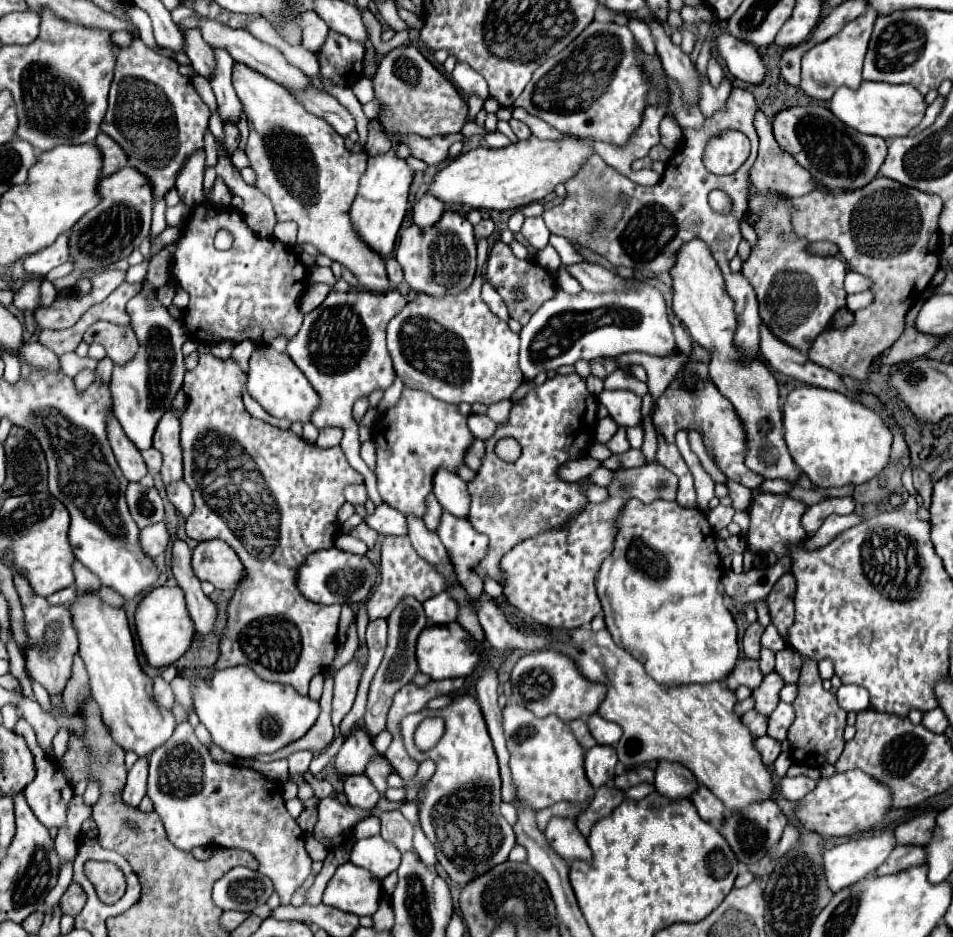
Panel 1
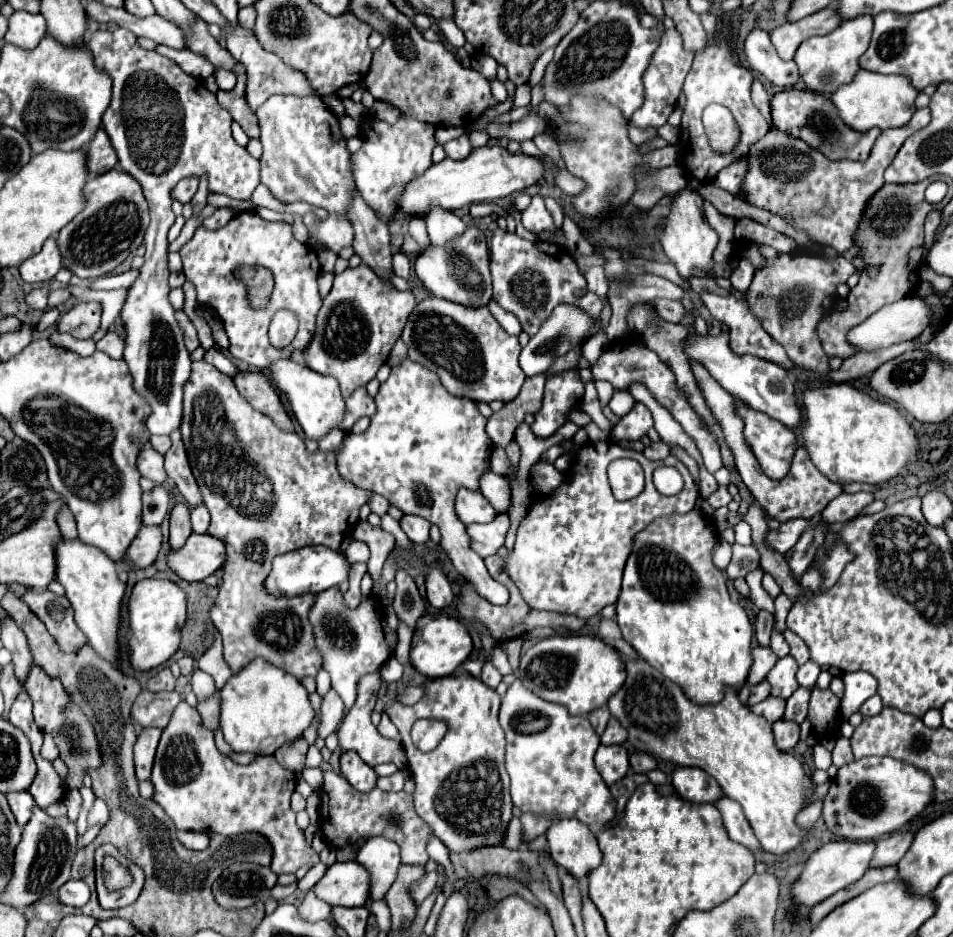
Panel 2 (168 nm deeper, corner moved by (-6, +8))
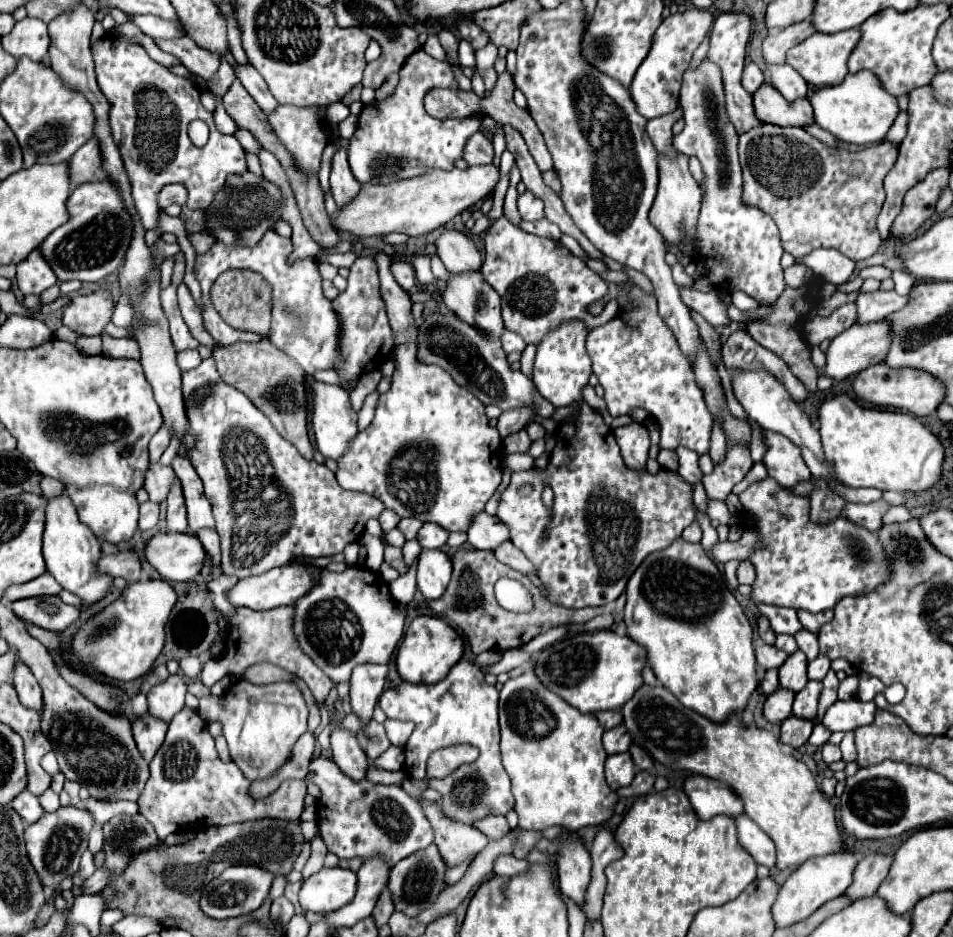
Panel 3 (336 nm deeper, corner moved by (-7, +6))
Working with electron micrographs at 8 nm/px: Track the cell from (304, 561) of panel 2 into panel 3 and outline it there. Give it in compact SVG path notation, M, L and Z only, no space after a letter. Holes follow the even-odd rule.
M287 563L287 565L267 571L263 575L257 575L257 577L251 575L251 577L239 579L239 583L227 591L227 599L233 607L249 607L255 611L275 609L281 605L293 605L301 595L305 595L305 591L309 591L309 587L313 587L317 583L317 573L319 571L313 565Z

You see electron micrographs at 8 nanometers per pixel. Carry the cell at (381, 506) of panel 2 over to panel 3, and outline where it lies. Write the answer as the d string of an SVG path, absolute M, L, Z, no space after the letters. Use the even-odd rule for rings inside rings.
M385 509L385 511L381 513L381 517L379 517L379 523L381 523L381 527L383 527L383 533L395 529L399 521L401 521L401 519L399 519L393 511L389 511L389 509Z

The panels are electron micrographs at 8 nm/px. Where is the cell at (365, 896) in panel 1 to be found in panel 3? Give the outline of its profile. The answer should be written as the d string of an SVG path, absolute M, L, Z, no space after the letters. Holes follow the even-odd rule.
M327 869L311 875L303 881L299 891L299 903L305 911L313 913L331 913L347 905L357 887L357 875L349 869Z

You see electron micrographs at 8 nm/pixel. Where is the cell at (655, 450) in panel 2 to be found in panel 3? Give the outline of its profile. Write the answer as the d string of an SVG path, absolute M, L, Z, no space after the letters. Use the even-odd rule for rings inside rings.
M661 449L657 461L659 461L661 467L671 469L671 471L675 471L675 469L679 467L679 459L677 459L677 453L675 453L675 451L665 451L665 449Z

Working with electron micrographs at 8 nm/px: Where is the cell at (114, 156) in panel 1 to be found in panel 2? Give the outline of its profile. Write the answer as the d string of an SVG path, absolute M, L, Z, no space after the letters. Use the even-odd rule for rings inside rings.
M100 129L96 133L96 137L90 141L86 153L88 153L88 171L90 171L90 175L102 175L102 173L106 173L106 171L110 171L118 165L116 151L112 149L112 143L110 143L104 129Z

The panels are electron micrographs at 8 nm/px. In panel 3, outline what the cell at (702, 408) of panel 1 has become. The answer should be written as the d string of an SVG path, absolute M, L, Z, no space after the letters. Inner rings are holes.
M763 431L763 433L769 445L763 459L769 475L787 489L795 487L801 481L809 481L811 473L801 457L801 449L783 435L771 431Z

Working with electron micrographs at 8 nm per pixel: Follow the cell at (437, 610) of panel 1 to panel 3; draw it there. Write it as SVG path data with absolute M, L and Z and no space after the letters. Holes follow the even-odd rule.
M423 549L417 559L417 587L425 599L445 593L451 579L451 559L441 549Z

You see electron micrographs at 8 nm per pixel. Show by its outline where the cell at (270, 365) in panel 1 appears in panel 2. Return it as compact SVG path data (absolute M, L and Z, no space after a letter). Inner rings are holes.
M278 359L268 367L270 383L276 387L276 391L288 401L294 419L300 423L306 437L318 441L328 431L332 431L344 415L344 399L340 395L340 387L332 377L318 375L316 371L308 369L306 365L298 365L292 359Z

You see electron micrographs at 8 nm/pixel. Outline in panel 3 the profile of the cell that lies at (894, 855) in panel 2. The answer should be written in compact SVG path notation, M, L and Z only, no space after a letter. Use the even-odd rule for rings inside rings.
M867 853L865 857L861 857L861 861L853 871L853 883L847 887L843 895L849 897L851 901L875 895L877 887L889 873L891 861L893 861L891 855L877 855L877 853Z

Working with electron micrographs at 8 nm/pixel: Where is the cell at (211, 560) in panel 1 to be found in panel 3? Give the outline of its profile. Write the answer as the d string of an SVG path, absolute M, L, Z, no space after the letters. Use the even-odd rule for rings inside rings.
M157 533L145 543L147 563L167 581L187 581L205 563L205 549L189 533Z

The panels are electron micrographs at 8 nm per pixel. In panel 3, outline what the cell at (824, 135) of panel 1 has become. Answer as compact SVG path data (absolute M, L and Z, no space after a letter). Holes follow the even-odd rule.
M765 81L753 93L753 107L761 123L773 123L773 125L783 125L783 127L789 127L789 125L803 127L807 123L813 123L813 109L809 107L809 101L797 99L789 103L771 85L771 81Z

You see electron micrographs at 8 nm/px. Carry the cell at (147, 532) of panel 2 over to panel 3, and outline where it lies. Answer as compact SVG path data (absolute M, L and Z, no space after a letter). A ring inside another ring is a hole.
M119 551L117 555L103 555L97 561L97 573L109 577L123 577L127 583L141 579L141 563L133 551Z

